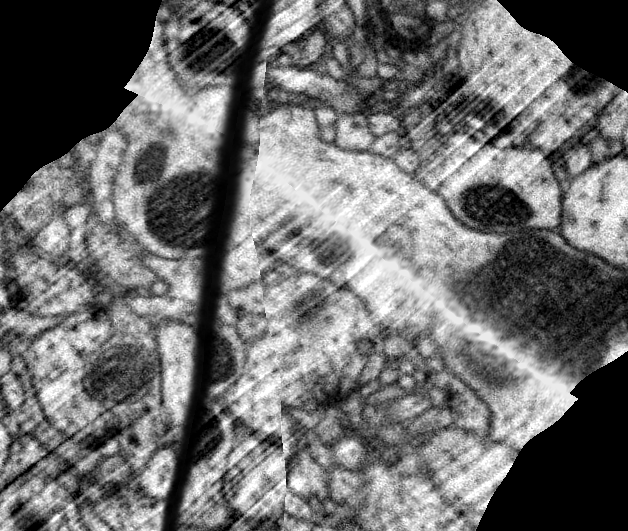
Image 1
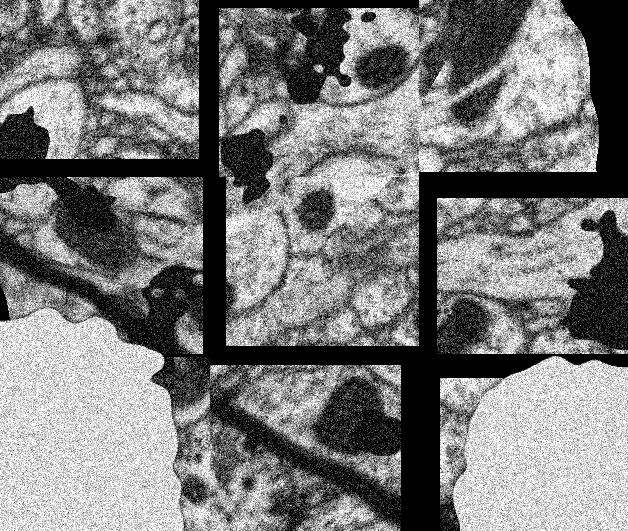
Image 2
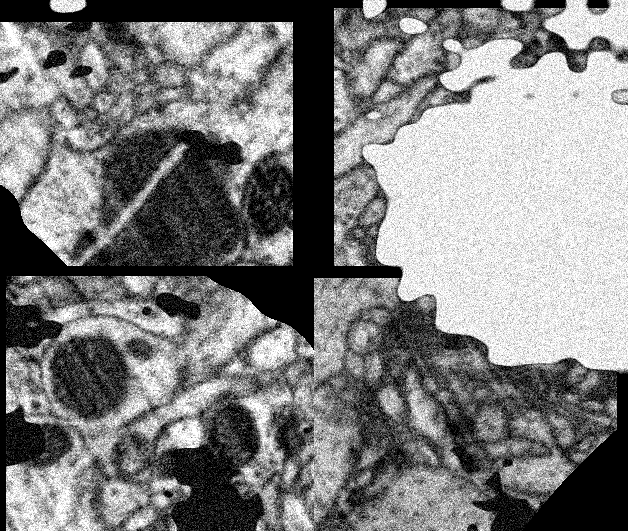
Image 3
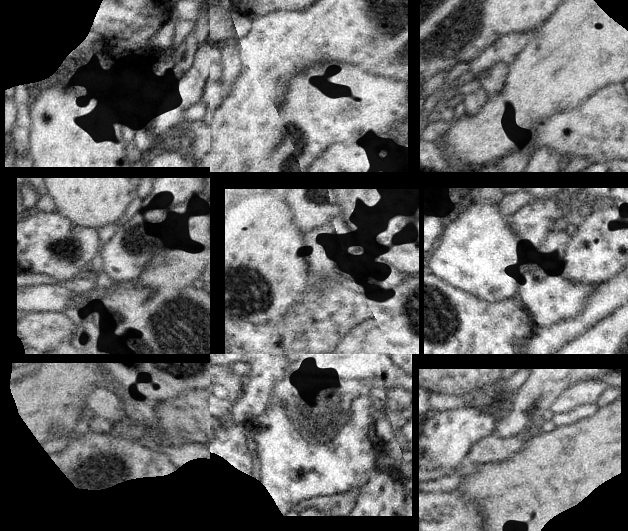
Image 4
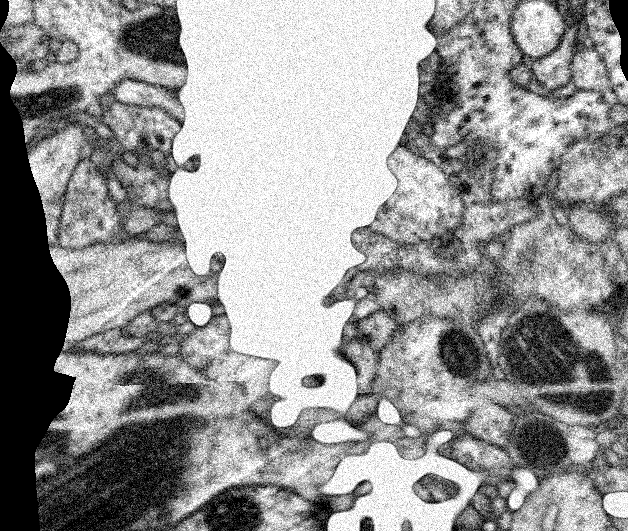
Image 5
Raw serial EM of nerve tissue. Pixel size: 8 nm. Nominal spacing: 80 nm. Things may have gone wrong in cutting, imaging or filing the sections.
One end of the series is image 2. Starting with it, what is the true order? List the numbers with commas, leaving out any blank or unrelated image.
2, 5, 4, 1, 3

